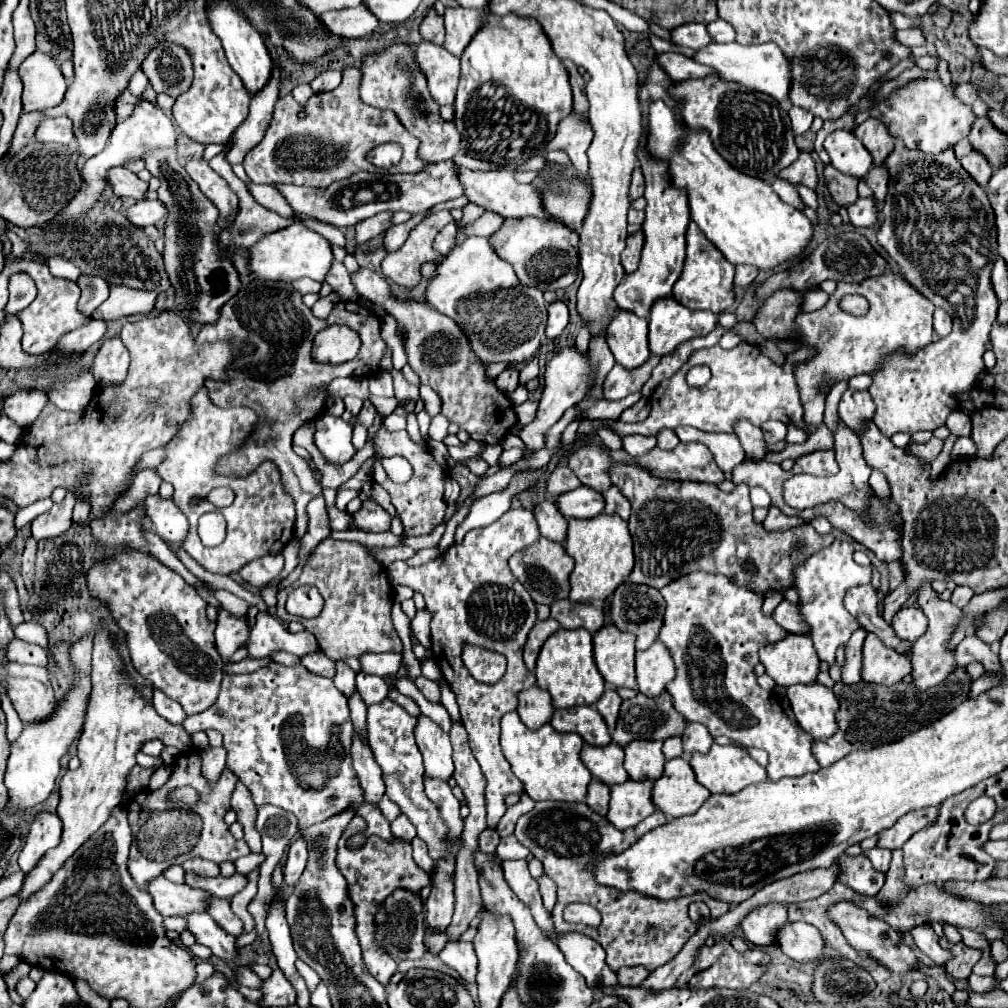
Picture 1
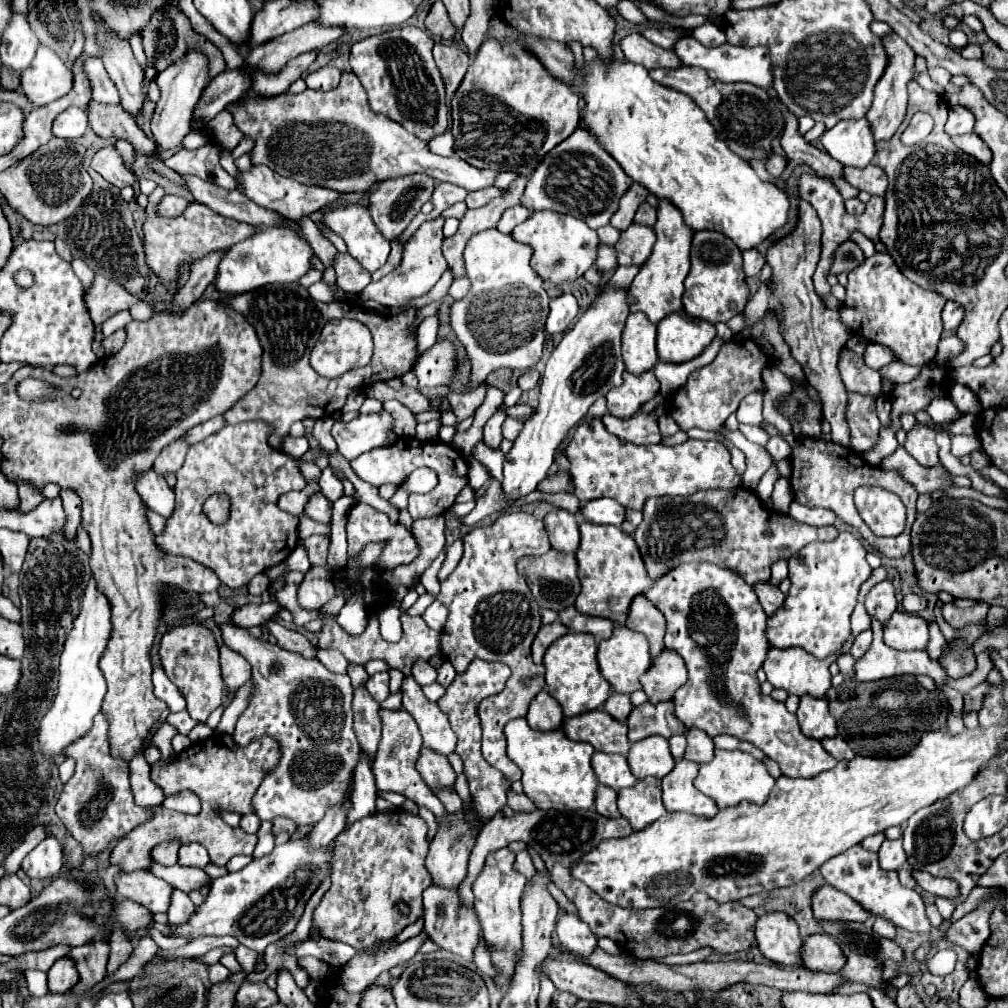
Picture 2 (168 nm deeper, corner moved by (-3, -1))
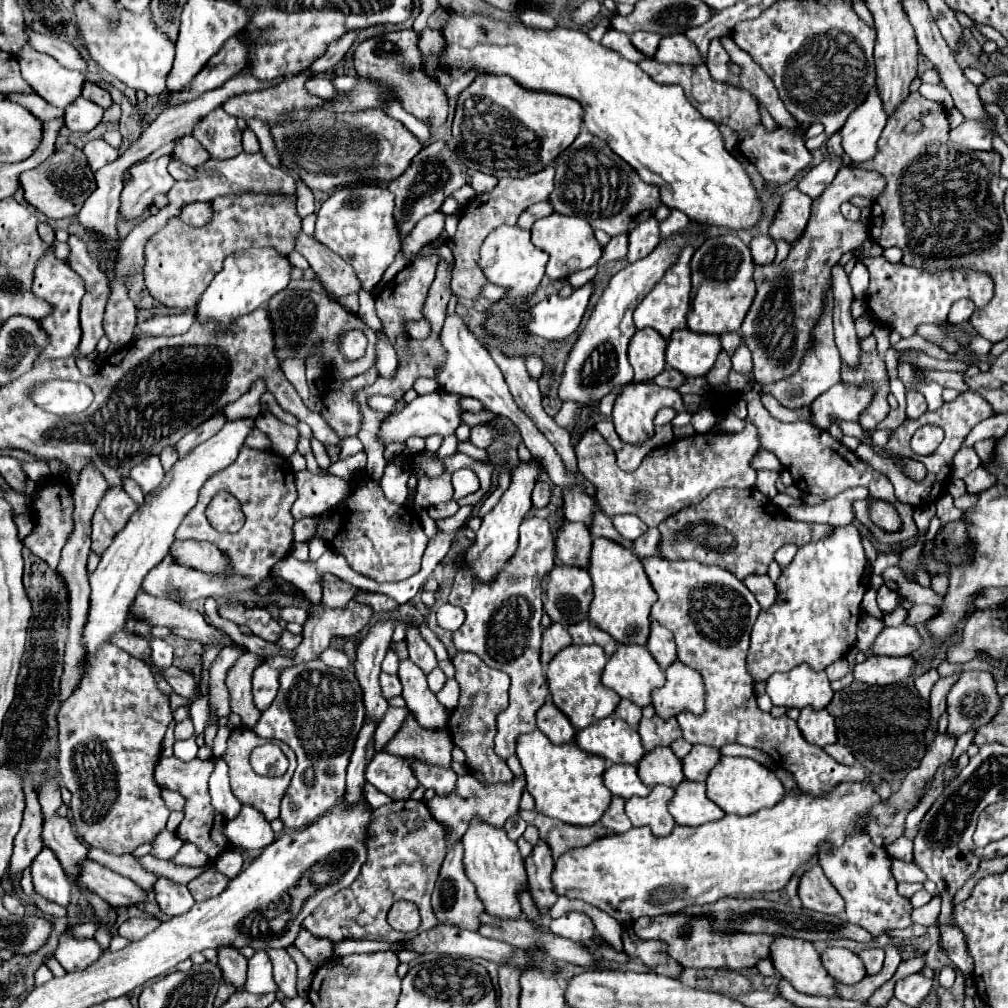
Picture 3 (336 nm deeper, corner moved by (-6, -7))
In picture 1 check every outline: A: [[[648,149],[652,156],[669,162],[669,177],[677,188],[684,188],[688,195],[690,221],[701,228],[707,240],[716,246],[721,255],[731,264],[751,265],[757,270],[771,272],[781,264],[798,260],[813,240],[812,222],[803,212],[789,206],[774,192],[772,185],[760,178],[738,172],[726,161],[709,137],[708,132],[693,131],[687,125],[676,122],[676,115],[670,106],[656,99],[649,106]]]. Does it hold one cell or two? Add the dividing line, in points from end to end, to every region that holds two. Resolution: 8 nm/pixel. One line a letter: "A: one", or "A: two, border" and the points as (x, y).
A: one

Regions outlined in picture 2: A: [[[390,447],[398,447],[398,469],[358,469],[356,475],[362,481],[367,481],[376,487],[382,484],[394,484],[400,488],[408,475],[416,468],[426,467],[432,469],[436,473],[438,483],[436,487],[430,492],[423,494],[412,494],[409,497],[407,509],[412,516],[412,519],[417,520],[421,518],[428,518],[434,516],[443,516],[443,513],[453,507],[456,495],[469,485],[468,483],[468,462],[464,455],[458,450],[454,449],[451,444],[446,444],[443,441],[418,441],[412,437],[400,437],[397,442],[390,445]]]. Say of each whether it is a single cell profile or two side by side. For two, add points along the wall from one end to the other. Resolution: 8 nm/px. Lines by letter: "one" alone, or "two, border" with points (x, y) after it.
A: one

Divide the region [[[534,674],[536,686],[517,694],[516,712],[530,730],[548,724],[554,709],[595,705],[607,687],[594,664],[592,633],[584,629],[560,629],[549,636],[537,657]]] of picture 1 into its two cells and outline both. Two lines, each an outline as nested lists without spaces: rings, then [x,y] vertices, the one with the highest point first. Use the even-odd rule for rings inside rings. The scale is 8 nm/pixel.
[[[560,629],[545,640],[534,668],[536,685],[551,695],[554,709],[595,705],[607,685],[593,659],[592,633],[584,629]]]
[[[536,685],[518,692],[517,698],[516,712],[527,728],[538,730],[551,721],[554,707],[549,692]]]

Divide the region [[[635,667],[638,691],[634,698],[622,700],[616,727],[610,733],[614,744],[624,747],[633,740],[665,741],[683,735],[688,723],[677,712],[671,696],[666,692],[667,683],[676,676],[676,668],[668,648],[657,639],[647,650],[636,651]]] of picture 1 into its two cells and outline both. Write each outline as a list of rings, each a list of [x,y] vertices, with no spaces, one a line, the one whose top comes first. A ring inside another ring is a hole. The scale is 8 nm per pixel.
[[[658,639],[647,650],[636,651],[635,667],[638,691],[645,696],[659,696],[676,676],[670,652]]]
[[[636,691],[634,698],[622,700],[614,732],[610,733],[614,744],[624,747],[633,740],[665,741],[671,737],[683,735],[687,721],[673,706],[668,692],[663,691],[657,697],[645,696]]]

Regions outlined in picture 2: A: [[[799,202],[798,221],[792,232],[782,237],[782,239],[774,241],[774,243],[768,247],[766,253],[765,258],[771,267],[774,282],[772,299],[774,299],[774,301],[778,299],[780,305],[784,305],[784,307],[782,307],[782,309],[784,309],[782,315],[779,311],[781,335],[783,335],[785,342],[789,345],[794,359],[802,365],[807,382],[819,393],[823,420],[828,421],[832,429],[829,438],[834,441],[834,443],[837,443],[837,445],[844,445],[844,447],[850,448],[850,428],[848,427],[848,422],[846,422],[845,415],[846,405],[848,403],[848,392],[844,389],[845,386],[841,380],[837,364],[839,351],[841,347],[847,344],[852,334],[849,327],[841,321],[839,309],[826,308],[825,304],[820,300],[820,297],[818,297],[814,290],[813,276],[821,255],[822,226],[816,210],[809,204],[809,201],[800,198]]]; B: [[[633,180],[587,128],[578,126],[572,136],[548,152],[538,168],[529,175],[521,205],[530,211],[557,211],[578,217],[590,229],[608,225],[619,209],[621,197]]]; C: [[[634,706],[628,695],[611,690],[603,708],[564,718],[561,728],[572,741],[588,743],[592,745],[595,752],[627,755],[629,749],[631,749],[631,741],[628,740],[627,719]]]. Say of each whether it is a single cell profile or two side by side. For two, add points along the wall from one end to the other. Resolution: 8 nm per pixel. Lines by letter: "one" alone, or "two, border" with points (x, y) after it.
A: one
B: one
C: two, border (603, 707), (617, 720), (626, 722)

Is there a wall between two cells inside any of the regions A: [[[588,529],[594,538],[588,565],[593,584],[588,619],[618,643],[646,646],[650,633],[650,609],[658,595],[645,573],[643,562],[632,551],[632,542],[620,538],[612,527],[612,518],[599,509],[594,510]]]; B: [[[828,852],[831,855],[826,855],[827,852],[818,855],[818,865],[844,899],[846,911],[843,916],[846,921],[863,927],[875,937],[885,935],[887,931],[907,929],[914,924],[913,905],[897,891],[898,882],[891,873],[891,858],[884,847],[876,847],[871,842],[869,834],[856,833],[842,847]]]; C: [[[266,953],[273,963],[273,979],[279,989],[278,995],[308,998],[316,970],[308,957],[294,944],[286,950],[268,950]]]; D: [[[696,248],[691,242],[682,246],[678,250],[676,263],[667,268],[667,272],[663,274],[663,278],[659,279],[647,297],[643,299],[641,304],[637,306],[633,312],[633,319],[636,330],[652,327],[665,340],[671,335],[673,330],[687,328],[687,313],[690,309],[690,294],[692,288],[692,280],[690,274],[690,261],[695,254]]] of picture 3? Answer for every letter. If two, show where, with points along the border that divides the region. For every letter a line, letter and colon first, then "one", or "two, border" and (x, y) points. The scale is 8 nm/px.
A: two, border (594, 538), (596, 536), (606, 536), (631, 549)
B: one
C: two, border (289, 949), (289, 956), (296, 966), (296, 993), (298, 995)
D: one

